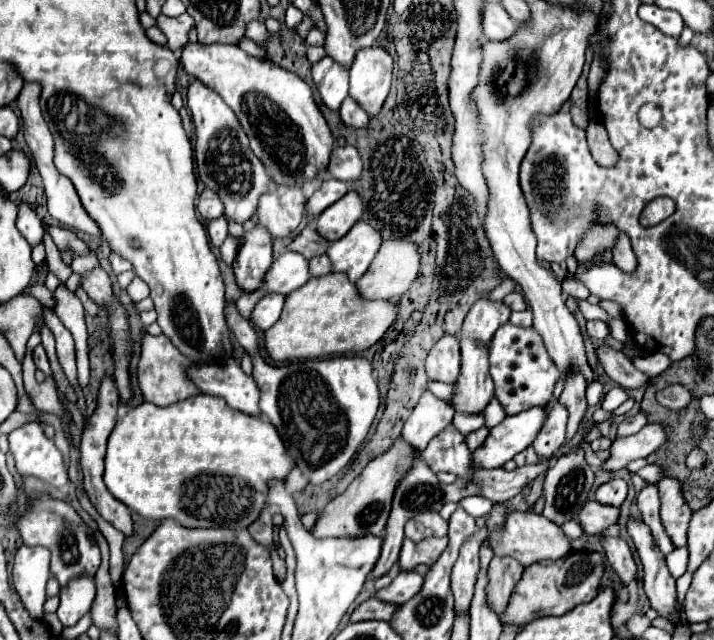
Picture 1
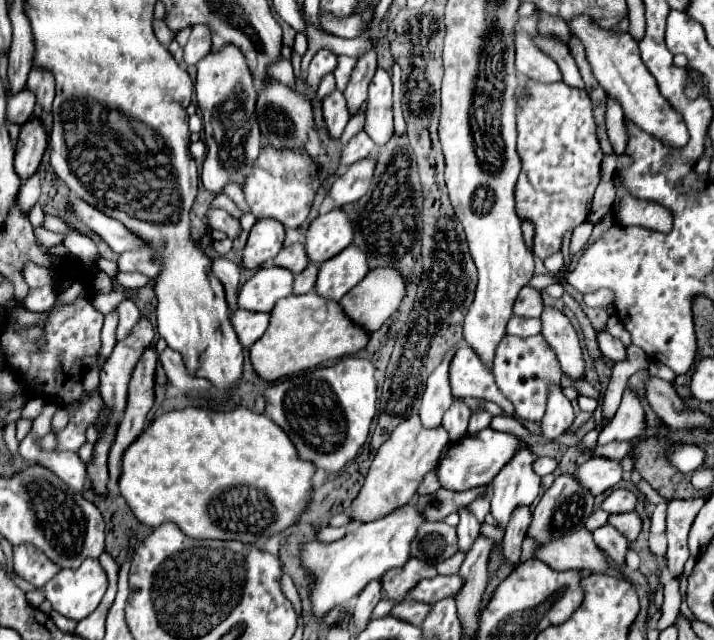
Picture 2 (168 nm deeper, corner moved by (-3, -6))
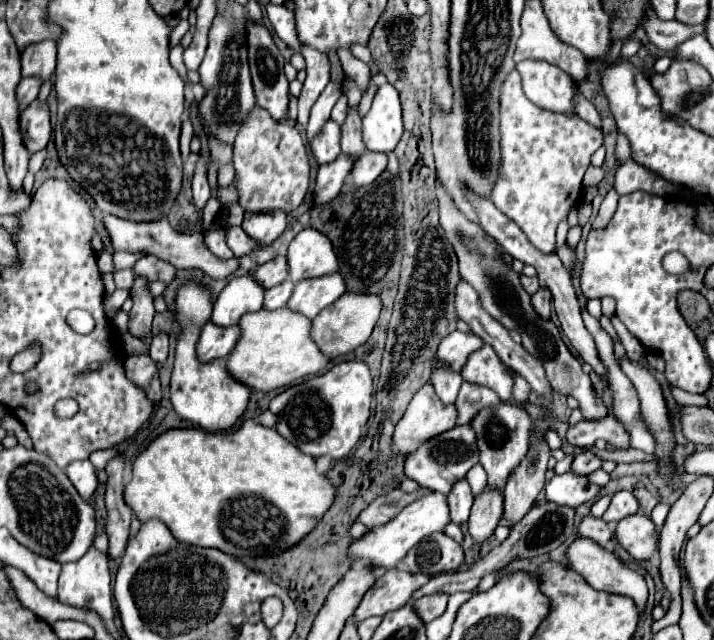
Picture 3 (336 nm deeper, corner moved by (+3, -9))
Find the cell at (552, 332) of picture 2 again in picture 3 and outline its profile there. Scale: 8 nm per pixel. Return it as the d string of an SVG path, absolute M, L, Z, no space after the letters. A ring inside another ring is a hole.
M539 288L539 292L531 298L531 304L535 308L535 312L543 318L543 320L551 320L551 296L547 290Z

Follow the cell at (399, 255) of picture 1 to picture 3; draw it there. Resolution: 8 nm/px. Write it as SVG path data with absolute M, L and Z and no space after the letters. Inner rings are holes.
M345 292L337 304L331 304L313 320L313 340L321 348L321 352L329 358L343 356L347 352L353 352L357 346L365 344L379 320L381 314L381 298L377 294L355 294Z

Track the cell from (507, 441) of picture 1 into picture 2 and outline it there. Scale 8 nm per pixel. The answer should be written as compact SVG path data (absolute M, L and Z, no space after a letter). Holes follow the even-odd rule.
M491 427L481 429L475 435L467 433L459 441L447 445L445 455L439 459L437 469L435 469L437 479L439 479L441 487L449 489L449 491L467 491L467 489L475 489L481 485L489 485L493 481L493 477L499 473L499 469L515 455L515 449L519 447L519 443L521 443L521 439L517 439L509 433L495 431Z

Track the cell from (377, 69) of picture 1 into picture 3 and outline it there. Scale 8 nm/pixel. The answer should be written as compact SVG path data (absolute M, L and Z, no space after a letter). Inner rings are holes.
M391 84L377 88L371 110L363 116L363 142L371 152L389 152L403 134L399 94Z

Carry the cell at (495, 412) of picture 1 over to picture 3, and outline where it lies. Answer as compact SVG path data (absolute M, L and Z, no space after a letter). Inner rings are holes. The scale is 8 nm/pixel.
M487 344L473 352L473 356L469 356L465 368L461 368L461 376L471 384L483 384L487 388L493 388L503 402L511 400L513 378L509 376L505 364L501 364L493 348L489 348Z

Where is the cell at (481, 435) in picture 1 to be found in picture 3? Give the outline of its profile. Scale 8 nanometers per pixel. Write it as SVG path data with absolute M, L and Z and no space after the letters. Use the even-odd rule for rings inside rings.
M463 382L457 396L457 424L469 426L481 408L497 408L497 404L501 404L501 400L493 390Z

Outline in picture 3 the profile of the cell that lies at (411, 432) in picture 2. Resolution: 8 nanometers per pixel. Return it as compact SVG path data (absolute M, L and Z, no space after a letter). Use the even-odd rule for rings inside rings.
M425 384L411 400L407 412L397 422L393 432L393 458L409 456L417 444L439 436L455 426L455 406L443 406L431 384Z

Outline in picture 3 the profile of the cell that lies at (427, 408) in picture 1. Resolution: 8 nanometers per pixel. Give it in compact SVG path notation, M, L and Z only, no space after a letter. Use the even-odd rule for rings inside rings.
M455 330L447 338L441 340L439 350L437 350L437 360L441 364L445 364L447 368L453 368L455 372L459 372L461 366L465 364L467 356L471 352L479 350L481 346L483 346L483 340L479 336Z

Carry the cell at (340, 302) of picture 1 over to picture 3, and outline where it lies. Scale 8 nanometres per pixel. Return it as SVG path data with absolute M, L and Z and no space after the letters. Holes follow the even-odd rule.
M289 308L279 310L257 310L245 314L239 322L243 336L227 358L229 372L247 384L253 390L271 392L281 386L289 386L299 378L319 374L331 358L323 356L323 352L313 344L311 336L311 320L301 316L299 312L289 312Z

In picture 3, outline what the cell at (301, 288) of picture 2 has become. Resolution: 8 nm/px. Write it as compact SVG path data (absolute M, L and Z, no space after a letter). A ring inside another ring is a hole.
M285 280L285 282L269 288L265 292L265 308L267 310L277 310L277 308L287 306L289 296L293 294L293 288L295 288L295 284L291 280Z

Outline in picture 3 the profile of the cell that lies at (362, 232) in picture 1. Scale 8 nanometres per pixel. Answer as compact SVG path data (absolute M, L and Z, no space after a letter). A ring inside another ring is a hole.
M333 272L329 276L297 282L287 306L313 320L323 308L333 304L343 292L345 292L345 278L341 276L341 272Z

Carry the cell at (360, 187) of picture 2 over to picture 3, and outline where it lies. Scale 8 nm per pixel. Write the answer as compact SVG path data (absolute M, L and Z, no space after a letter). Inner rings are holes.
M363 152L351 170L351 178L353 178L353 186L361 188L371 184L383 170L387 168L387 154L379 154L379 152Z

